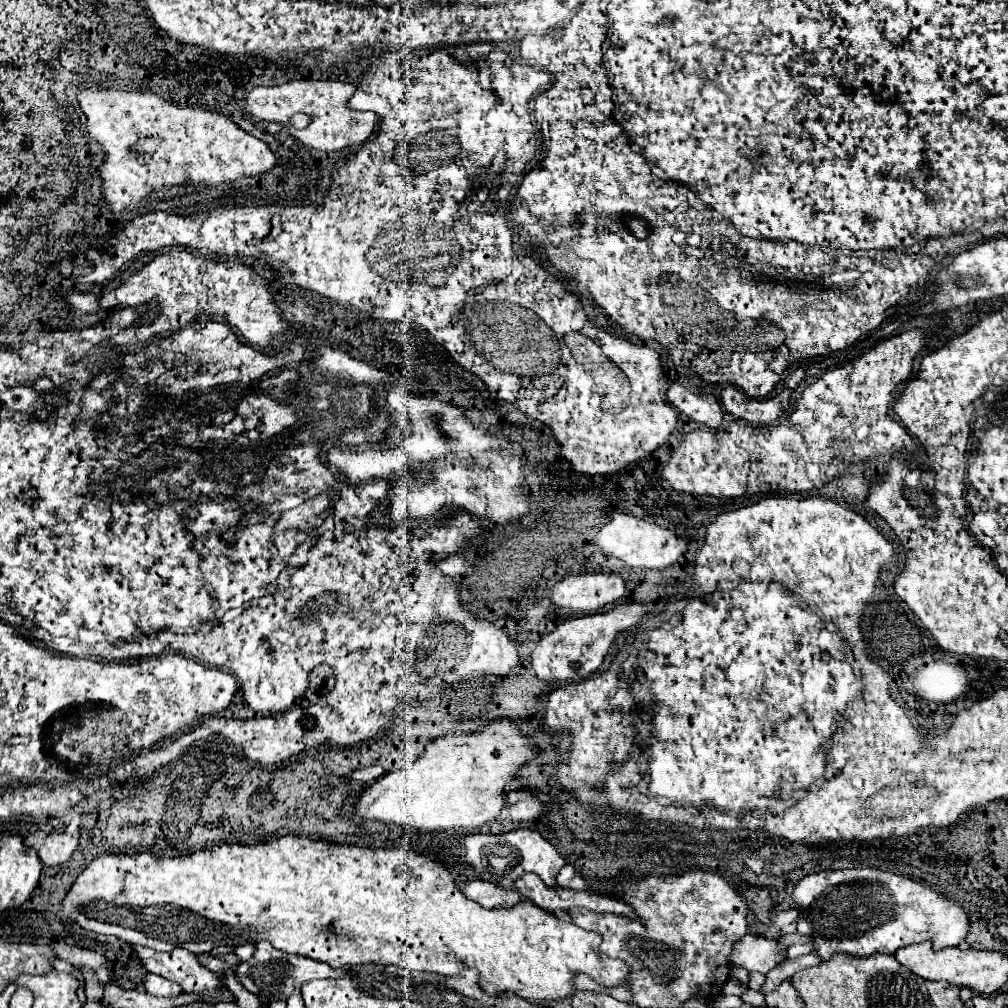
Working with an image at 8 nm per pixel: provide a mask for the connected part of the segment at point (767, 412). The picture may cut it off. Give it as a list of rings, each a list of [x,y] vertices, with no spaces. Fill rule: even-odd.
[[[728,385],[722,391],[722,405],[734,417],[746,419],[754,425],[768,425],[768,423],[774,423],[782,415],[784,407],[788,405],[788,395],[790,395],[790,387],[786,385],[780,391],[776,391],[772,397],[750,399],[734,385]]]

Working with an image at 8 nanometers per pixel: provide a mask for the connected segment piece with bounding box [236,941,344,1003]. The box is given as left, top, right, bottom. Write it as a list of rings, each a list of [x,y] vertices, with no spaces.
[[[260,941],[256,945],[256,953],[250,961],[242,963],[238,969],[236,969],[236,977],[238,981],[250,991],[250,993],[256,993],[260,997],[266,997],[270,1003],[274,1001],[286,1001],[288,995],[292,995],[294,987],[302,987],[304,983],[312,981],[312,979],[340,979],[340,975],[344,975],[342,969],[334,969],[334,967],[328,967],[328,963],[316,963],[314,959],[308,959],[308,957],[302,957],[302,955],[284,955],[282,951],[276,951],[270,943],[266,941]]]

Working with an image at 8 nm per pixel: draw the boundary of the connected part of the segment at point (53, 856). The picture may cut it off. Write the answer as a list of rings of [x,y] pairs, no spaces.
[[[50,833],[50,835],[36,835],[34,841],[28,843],[30,849],[36,851],[36,855],[40,857],[40,863],[44,867],[54,867],[54,865],[62,865],[66,863],[74,849],[78,847],[78,837],[80,833]]]

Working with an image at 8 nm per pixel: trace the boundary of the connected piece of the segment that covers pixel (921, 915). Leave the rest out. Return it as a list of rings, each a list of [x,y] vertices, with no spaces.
[[[874,867],[806,875],[796,883],[792,897],[800,909],[796,933],[812,939],[814,951],[820,953],[822,961],[834,953],[852,957],[874,953],[894,955],[900,947],[926,939],[932,941],[934,951],[940,951],[944,947],[960,945],[968,933],[968,917],[956,901],[950,901],[904,875]]]

